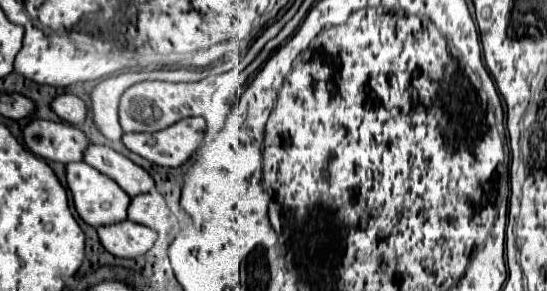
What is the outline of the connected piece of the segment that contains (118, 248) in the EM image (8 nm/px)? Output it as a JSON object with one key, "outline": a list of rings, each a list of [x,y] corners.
{"outline":[[[122,220],[110,226],[102,226],[98,228],[98,236],[102,246],[120,258],[136,258],[142,256],[144,252],[148,252],[158,234],[142,224],[130,222],[130,220]]]}

